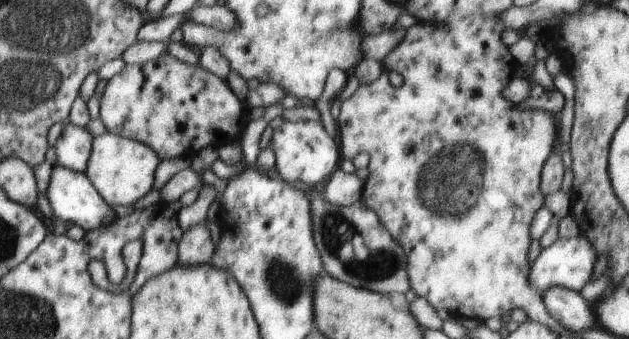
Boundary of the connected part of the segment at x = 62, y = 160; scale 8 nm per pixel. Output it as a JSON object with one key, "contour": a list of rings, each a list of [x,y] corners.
{"contour":[[[72,121],[64,123],[64,130],[56,144],[58,163],[86,173],[93,157],[95,135],[87,127],[74,125]]]}

